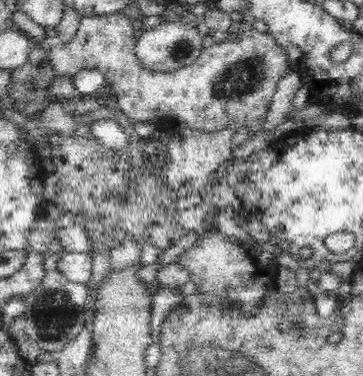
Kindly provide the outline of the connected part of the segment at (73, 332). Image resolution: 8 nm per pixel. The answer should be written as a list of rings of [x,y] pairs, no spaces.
[[[57,269],[46,272],[43,282],[22,297],[25,304],[25,332],[41,351],[55,355],[81,334],[84,324],[87,284],[71,282]]]

